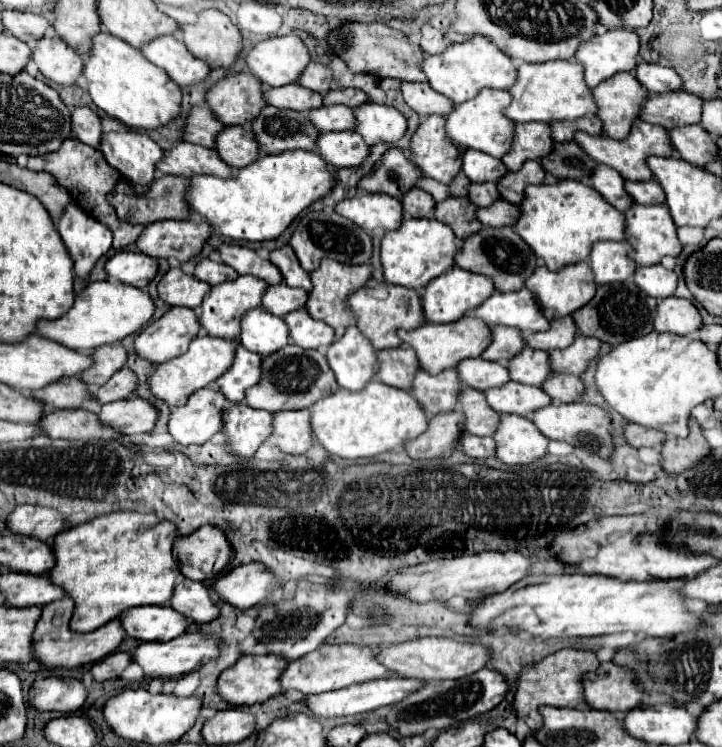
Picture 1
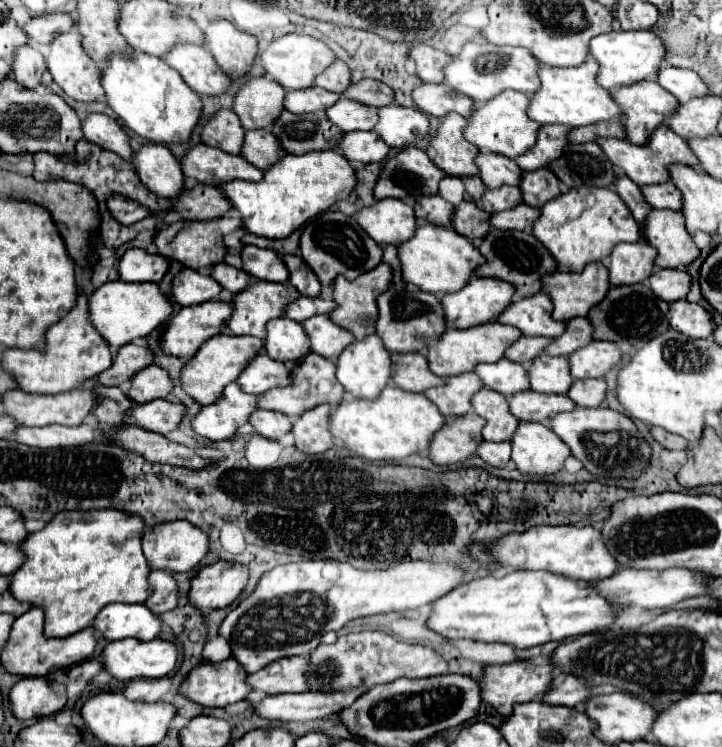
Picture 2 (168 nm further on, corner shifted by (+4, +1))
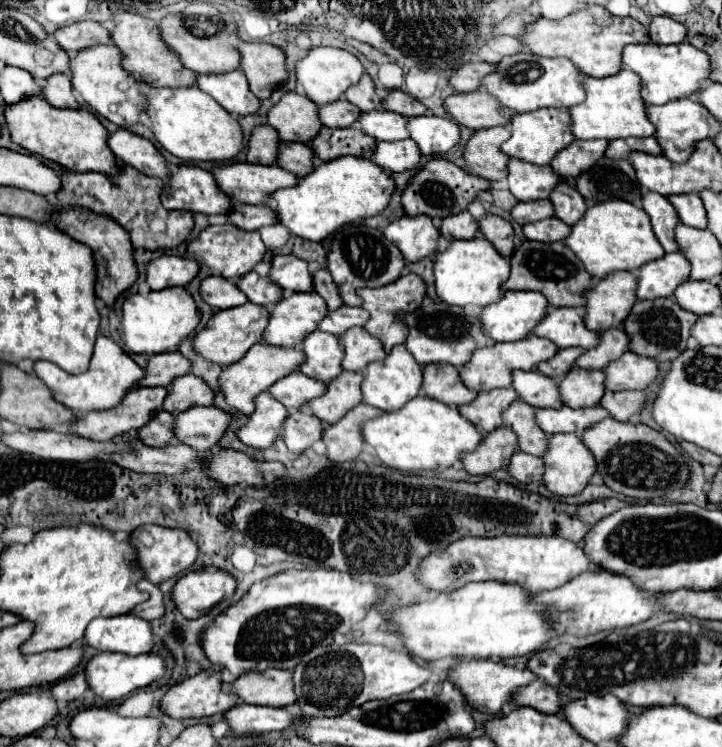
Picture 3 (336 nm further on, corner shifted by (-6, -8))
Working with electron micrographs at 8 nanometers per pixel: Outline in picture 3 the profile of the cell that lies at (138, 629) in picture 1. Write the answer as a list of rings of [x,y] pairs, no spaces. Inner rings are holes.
[[[138,615],[98,617],[86,629],[86,643],[98,651],[120,651],[128,655],[150,653],[156,637],[152,625]]]

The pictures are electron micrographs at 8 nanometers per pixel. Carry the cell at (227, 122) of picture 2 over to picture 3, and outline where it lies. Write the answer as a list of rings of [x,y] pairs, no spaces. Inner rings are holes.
[[[268,125],[254,127],[250,133],[248,149],[246,149],[246,161],[260,163],[260,165],[272,165],[276,159],[276,149],[278,149],[276,131]]]

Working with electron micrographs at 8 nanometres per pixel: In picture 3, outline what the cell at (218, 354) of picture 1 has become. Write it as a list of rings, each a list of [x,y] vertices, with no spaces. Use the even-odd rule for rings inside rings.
[[[256,343],[248,349],[248,353],[240,361],[224,367],[224,371],[218,377],[218,391],[224,395],[230,407],[234,407],[242,415],[250,415],[254,411],[254,403],[252,403],[254,397],[266,391],[278,379],[286,377],[290,371],[296,371],[302,359],[304,353],[298,347],[272,347],[266,343]]]

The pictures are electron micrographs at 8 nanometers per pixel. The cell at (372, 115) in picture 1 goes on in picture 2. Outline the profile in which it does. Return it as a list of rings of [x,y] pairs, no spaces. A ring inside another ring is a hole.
[[[390,104],[384,108],[378,108],[378,124],[374,132],[382,136],[384,142],[390,142],[390,146],[408,146],[416,142],[418,138],[424,138],[430,134],[428,116],[414,108],[404,108],[398,104]]]

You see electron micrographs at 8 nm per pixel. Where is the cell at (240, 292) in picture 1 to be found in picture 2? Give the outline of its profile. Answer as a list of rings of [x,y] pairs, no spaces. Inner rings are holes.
[[[252,280],[246,290],[232,296],[232,304],[236,304],[232,318],[228,320],[228,330],[236,336],[248,334],[256,338],[266,338],[266,324],[274,318],[282,318],[286,312],[286,306],[298,300],[300,292],[290,282],[264,282],[264,280]]]

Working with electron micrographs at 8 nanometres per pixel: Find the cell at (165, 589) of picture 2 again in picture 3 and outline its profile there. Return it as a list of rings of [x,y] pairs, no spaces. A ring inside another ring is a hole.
[[[140,581],[138,583],[142,591],[150,593],[150,599],[146,603],[140,603],[138,607],[132,609],[134,615],[142,617],[142,619],[148,619],[148,621],[154,621],[154,619],[160,619],[164,613],[166,613],[166,605],[164,605],[164,597],[162,597],[162,591],[158,585],[150,583],[150,581]]]

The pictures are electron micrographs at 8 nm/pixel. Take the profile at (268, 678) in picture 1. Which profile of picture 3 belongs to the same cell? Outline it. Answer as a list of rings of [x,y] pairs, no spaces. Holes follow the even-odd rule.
[[[202,671],[172,687],[160,701],[160,709],[176,719],[202,719],[222,715],[238,705],[238,695],[222,691],[220,671]]]

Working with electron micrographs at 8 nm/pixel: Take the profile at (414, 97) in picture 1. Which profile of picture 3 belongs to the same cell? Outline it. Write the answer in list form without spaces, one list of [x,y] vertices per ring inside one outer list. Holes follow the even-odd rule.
[[[486,91],[450,95],[444,99],[444,109],[458,125],[468,129],[508,125],[512,117],[510,109],[498,105],[498,101]]]

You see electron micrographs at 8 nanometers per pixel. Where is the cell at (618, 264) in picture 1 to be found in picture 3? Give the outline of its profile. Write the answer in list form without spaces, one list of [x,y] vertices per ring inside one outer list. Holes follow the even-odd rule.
[[[680,251],[666,253],[664,257],[642,265],[636,271],[638,279],[636,297],[638,299],[668,297],[680,283],[688,279],[688,269],[690,269],[688,261]]]

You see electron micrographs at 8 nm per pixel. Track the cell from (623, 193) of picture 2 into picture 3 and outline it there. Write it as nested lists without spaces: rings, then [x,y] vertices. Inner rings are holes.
[[[644,193],[642,195],[642,209],[648,213],[652,229],[660,245],[666,253],[678,251],[678,245],[674,241],[674,227],[678,225],[678,215],[674,207],[670,207],[670,201],[664,195],[658,193]]]

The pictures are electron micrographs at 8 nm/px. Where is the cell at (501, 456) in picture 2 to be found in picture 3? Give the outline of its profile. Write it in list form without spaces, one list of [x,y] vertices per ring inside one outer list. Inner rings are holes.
[[[516,451],[510,459],[510,463],[506,465],[506,471],[510,473],[510,477],[514,477],[516,481],[520,483],[530,483],[534,479],[540,481],[542,477],[542,459],[540,457],[534,457],[534,455],[528,455],[528,453],[520,453]]]

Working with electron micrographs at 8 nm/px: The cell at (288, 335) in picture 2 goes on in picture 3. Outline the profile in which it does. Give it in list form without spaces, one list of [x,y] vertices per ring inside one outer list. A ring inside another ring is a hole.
[[[312,331],[302,341],[304,361],[300,365],[300,371],[312,379],[320,379],[324,383],[332,381],[342,371],[342,347],[338,337],[324,333],[324,331]]]

